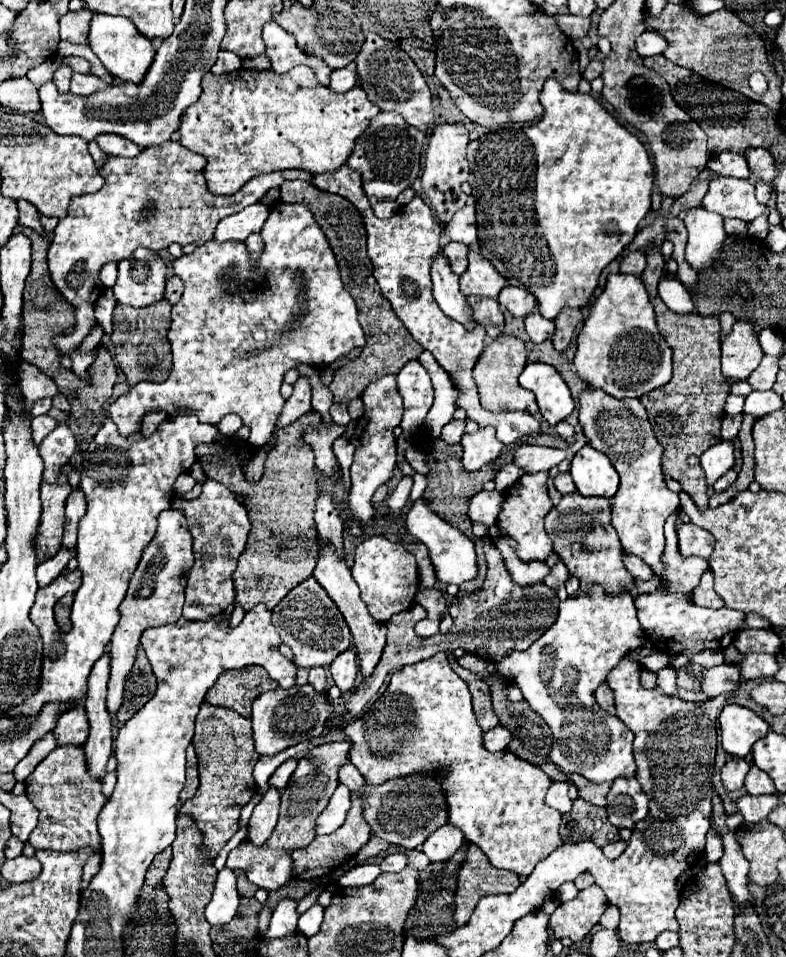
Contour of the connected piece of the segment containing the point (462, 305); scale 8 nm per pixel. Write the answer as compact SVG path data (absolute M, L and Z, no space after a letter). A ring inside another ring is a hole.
M442 247L432 257L430 275L432 275L432 281L434 281L434 299L440 305L440 309L448 317L456 319L458 323L464 323L464 327L474 327L472 311L468 311L466 297L460 293L460 285L458 285L460 277L452 273L450 263L448 263Z

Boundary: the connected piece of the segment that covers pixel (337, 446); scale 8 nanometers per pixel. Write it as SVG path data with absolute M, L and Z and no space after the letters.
M336 439L334 443L334 453L340 461L340 467L342 468L342 481L344 488L349 492L351 487L350 478L350 466L352 465L352 455L354 455L354 447L346 441L346 439Z

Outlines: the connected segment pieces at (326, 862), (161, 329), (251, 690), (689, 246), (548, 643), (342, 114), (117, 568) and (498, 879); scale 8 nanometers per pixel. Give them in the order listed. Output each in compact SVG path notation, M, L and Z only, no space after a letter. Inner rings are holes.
M354 793L352 797L352 811L348 813L348 819L346 823L336 829L334 833L330 835L324 835L324 837L316 837L308 847L304 849L296 849L292 851L292 859L294 859L294 877L298 879L316 879L316 877L322 877L324 873L330 871L330 867L334 865L342 865L344 861L348 861L350 857L354 857L370 839L370 829L368 829L368 823L364 823L364 817L362 817L362 803L360 803L360 797Z
M158 301L156 305L148 307L130 307L130 305L116 305L114 309L114 361L122 369L128 379L128 385L134 387L140 381L156 381L162 383L170 375L172 357L170 357L170 343L166 339L170 327L170 303Z
M250 665L222 673L216 685L206 693L206 701L214 707L234 709L238 715L250 719L252 701L272 689L278 689L278 683L270 679L264 667Z
M702 205L690 209L688 215L684 217L690 235L686 243L686 259L696 271L708 269L718 257L722 243L726 239L722 221L724 221L722 215L706 211Z
M592 585L588 591L578 591L576 597L568 597L560 603L558 619L556 623L538 639L534 641L526 651L512 651L512 655L504 657L500 663L496 663L498 673L512 679L524 699L530 703L530 707L546 721L546 725L552 729L554 743L550 749L548 759L558 765L560 771L566 775L578 773L590 779L592 783L612 783L620 775L634 775L636 763L632 755L632 741L634 733L614 715L608 715L594 699L596 687L606 679L608 671L630 651L642 647L642 641L646 641L644 631L640 631L640 623L636 617L634 599L628 591L610 595L600 585Z
M308 65L294 67L282 75L274 71L244 69L238 69L230 75L208 73L202 83L200 99L182 117L180 143L208 159L208 189L214 195L230 195L252 177L272 171L304 169L310 173L324 173L342 167L354 151L356 139L368 129L370 119L378 113L380 107L376 107L360 87L354 87L346 93L334 93L330 87L316 81L316 75Z
M178 415L178 417L168 417L164 419L158 429L152 433L152 437L144 437L140 431L132 433L130 437L122 437L118 435L118 427L106 419L104 425L100 427L98 435L94 437L94 441L90 443L90 447L84 453L84 461L82 461L82 481L80 487L86 495L88 501L88 509L86 515L80 519L80 527L78 527L78 567L82 569L74 569L70 571L66 577L56 577L48 587L38 589L36 593L36 603L30 611L30 621L40 629L40 635L44 639L44 663L42 663L42 679L40 679L40 691L36 695L32 695L32 699L26 699L20 707L14 707L12 711L8 711L8 717L20 719L22 715L30 715L34 717L44 703L48 701L72 701L78 703L84 695L86 695L86 681L90 675L92 665L102 657L118 621L120 621L120 603L126 595L128 589L128 581L136 569L136 563L140 561L140 555L144 551L144 547L150 543L150 537L156 531L156 517L160 515L160 511L168 509L172 505L174 499L174 481L180 473L188 471L194 463L196 463L196 455L194 449L200 443L212 443L214 437L218 435L218 429L214 425L204 425L196 419L196 415ZM76 591L74 597L74 605L72 605L72 631L70 633L62 633L54 621L54 603L64 597L66 593Z
M472 843L458 871L456 915L454 915L456 925L462 927L470 919L480 897L514 893L518 885L520 877L514 871L502 871L492 867L488 857Z

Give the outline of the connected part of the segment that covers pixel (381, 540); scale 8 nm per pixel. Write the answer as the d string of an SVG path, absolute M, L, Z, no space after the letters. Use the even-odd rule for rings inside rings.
M368 537L368 539L364 539L356 547L352 577L354 577L354 581L358 583L358 587L362 591L362 601L366 603L368 611L380 623L386 623L392 615L396 615L400 611L406 611L406 609L410 609L414 605L414 597L416 597L416 591L418 591L418 567L416 567L414 555L402 543L388 541L386 537Z

